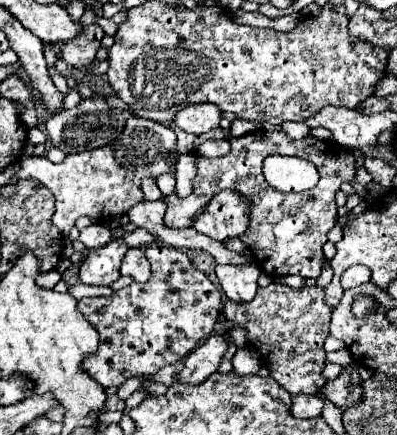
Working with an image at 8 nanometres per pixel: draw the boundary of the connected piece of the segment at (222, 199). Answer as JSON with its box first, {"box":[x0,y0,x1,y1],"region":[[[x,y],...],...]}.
{"box":[194,191,250,243],"region":[[[224,191],[208,203],[206,213],[196,219],[194,229],[210,239],[226,243],[228,239],[240,237],[246,231],[248,215],[250,205],[246,199],[240,199],[240,195],[234,191]]]}

